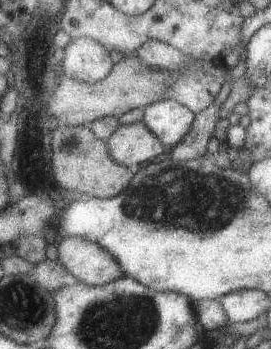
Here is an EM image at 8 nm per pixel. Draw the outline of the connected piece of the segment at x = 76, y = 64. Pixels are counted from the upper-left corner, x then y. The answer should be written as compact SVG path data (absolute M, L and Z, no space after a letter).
M91 38L70 39L65 47L64 74L80 82L94 84L109 77L114 69L110 49Z

